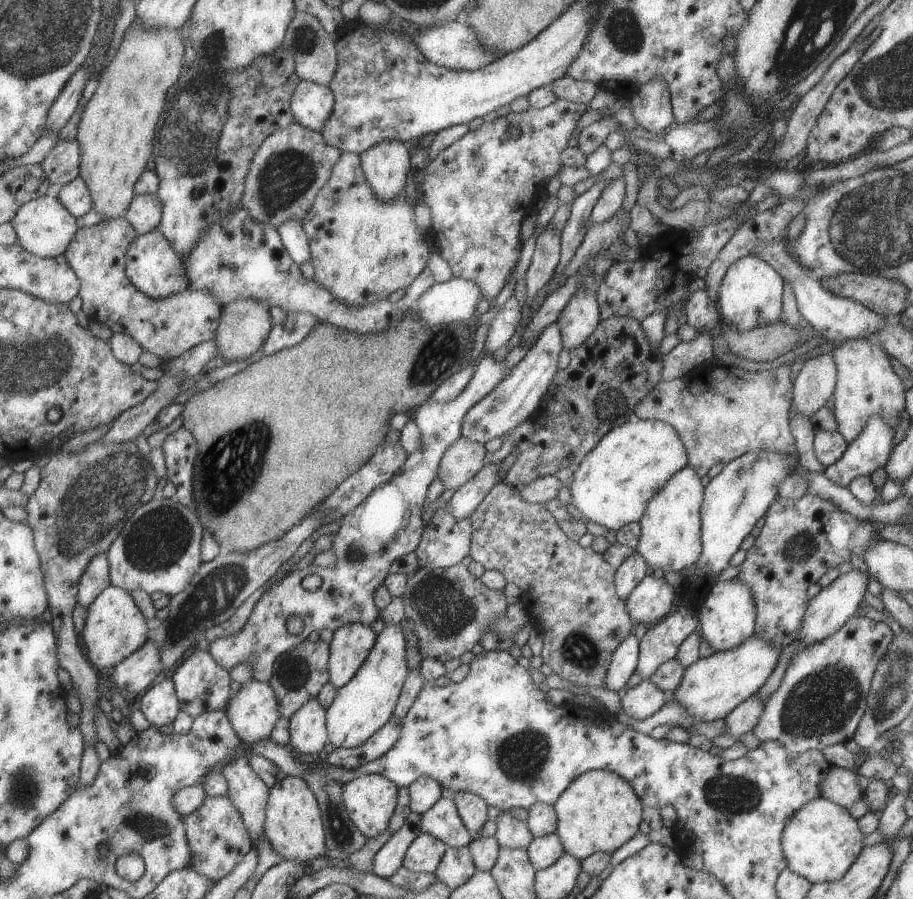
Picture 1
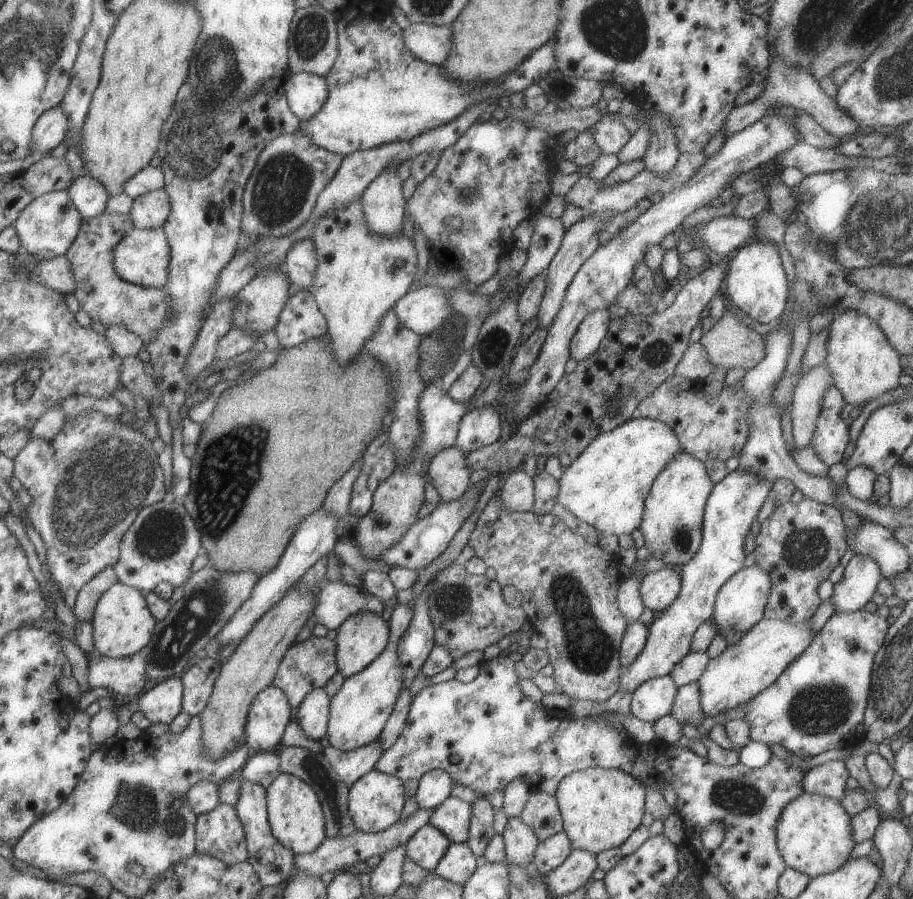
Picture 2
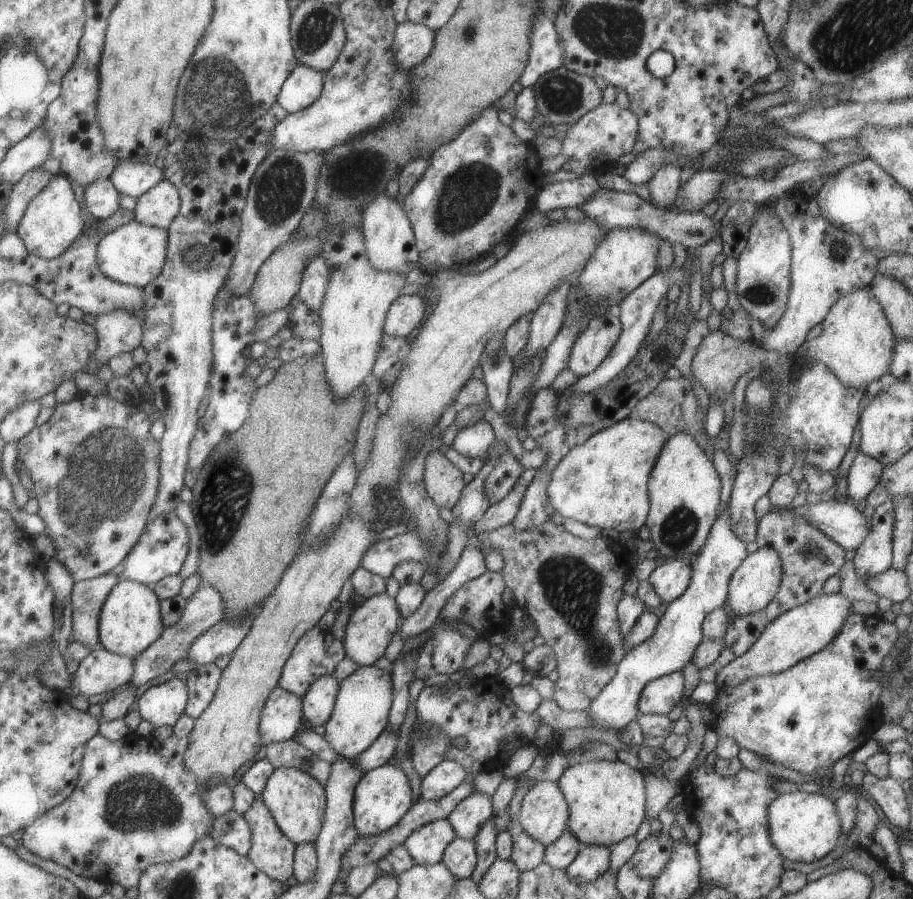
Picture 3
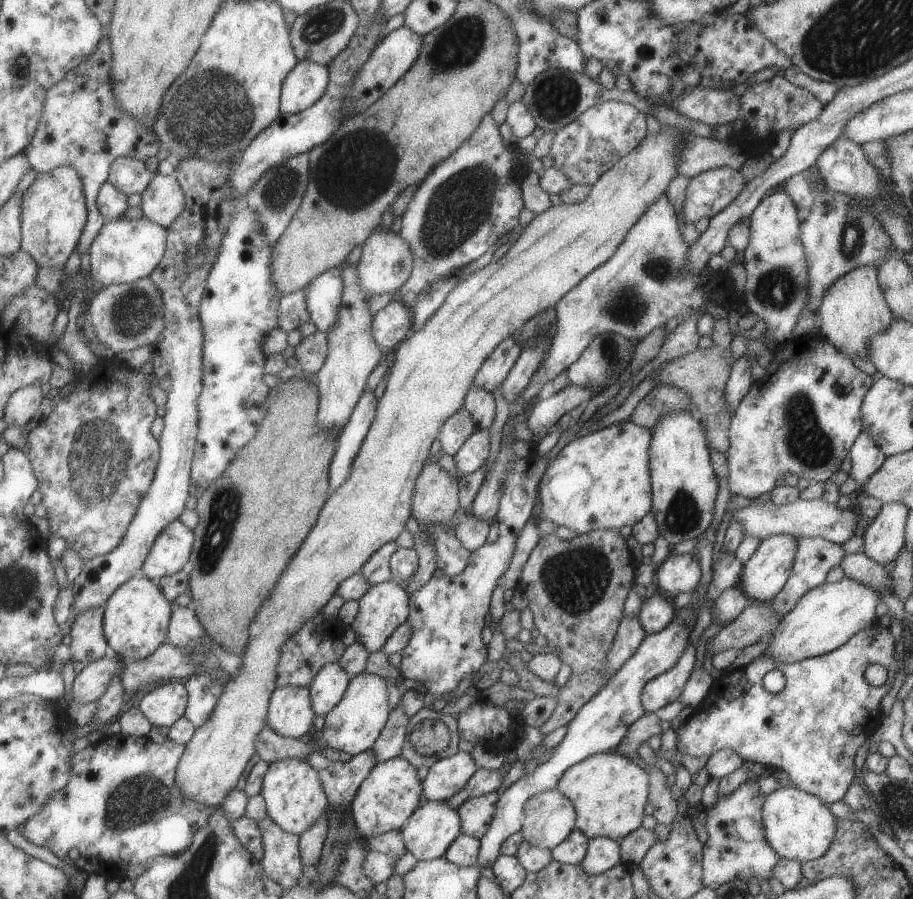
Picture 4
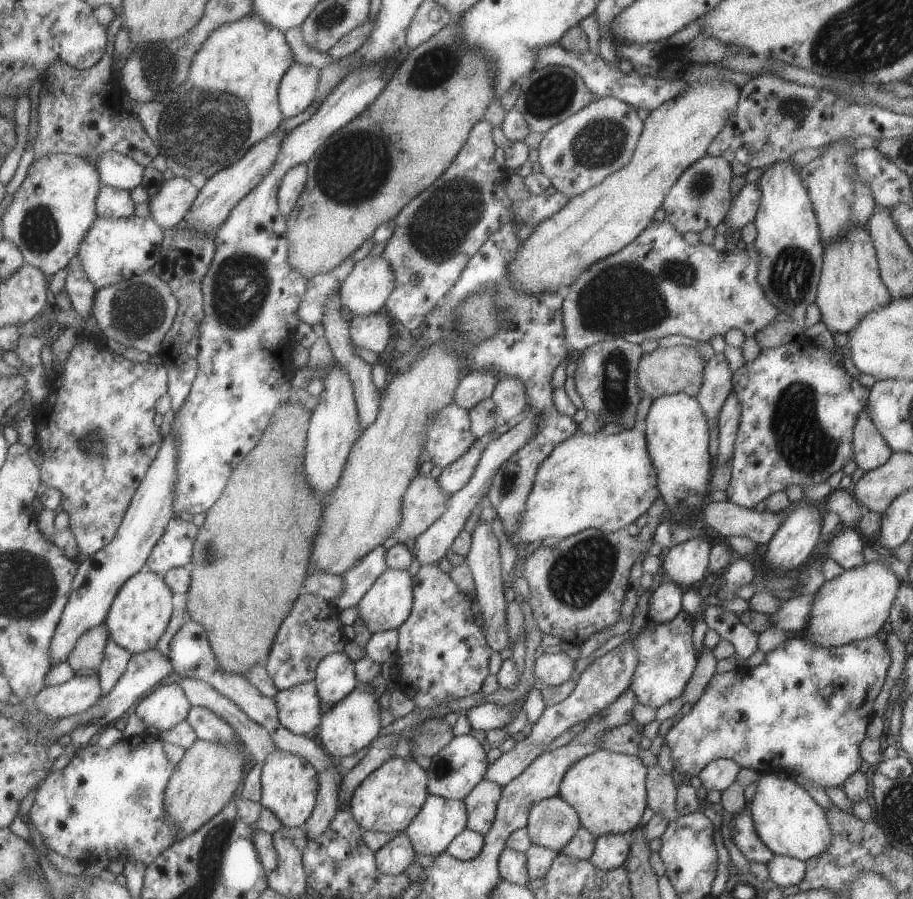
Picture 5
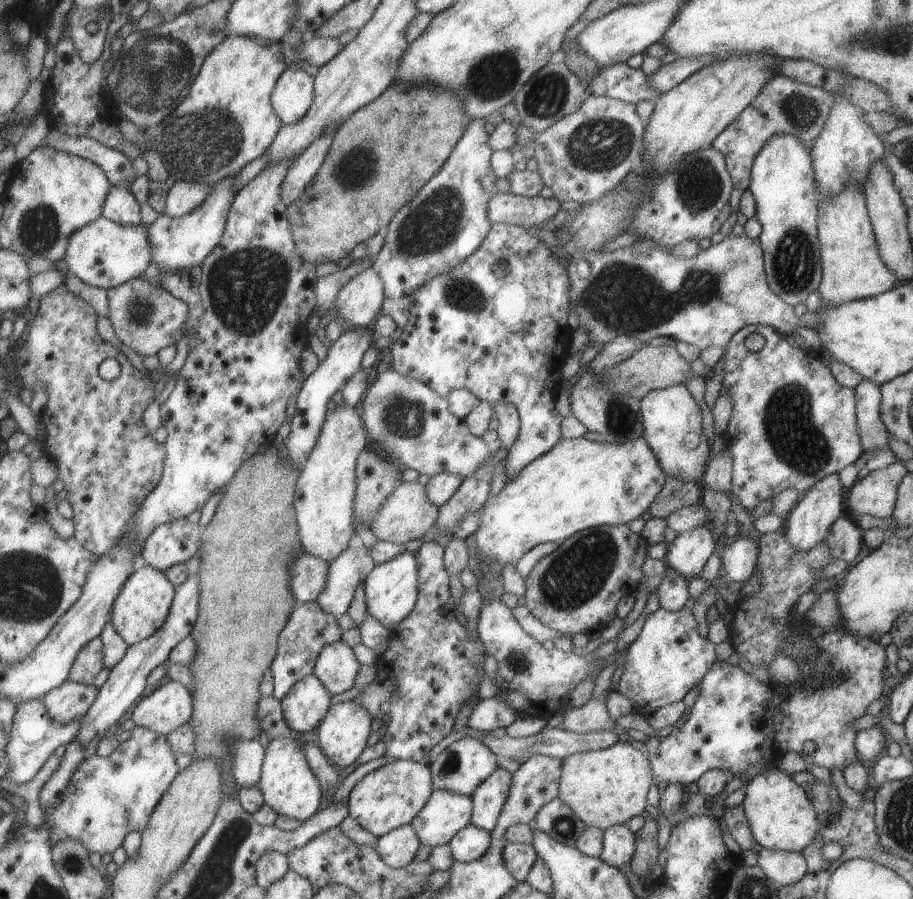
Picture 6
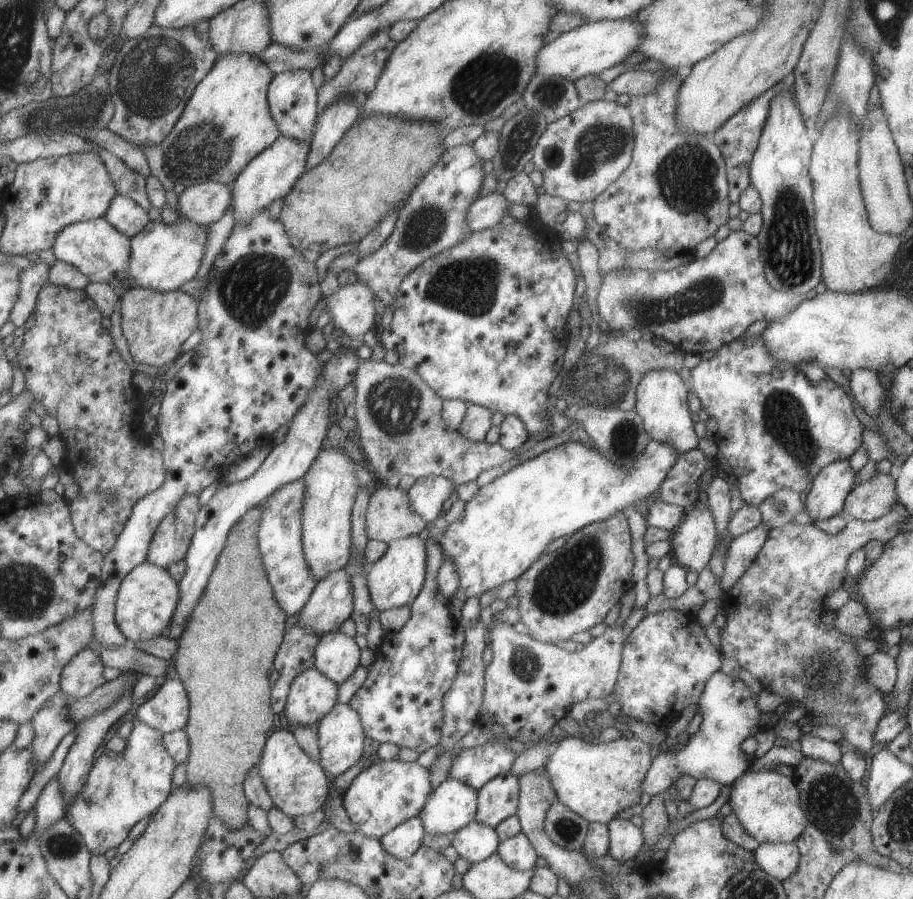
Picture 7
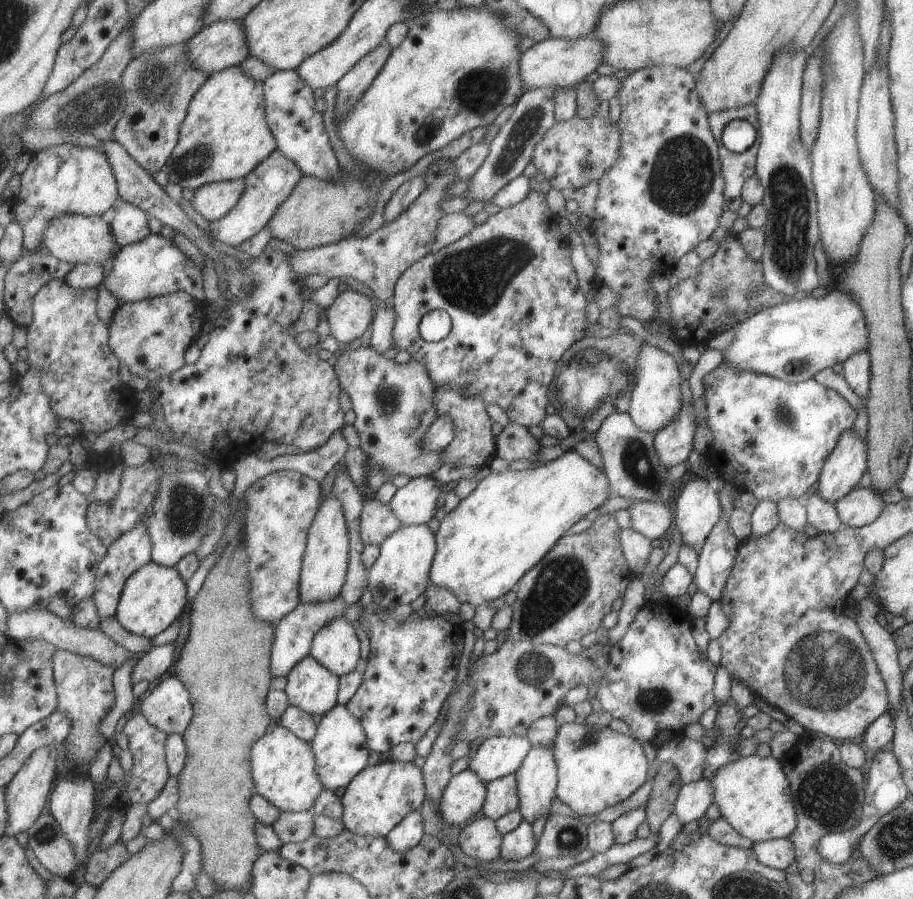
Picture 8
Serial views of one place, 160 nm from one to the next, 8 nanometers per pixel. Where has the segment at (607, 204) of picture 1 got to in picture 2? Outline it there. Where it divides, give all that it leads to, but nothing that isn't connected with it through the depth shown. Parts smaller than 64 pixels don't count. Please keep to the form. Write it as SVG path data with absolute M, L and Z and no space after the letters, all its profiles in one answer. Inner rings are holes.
M599 209L596 213L589 213L576 221L565 230L559 248L550 258L545 272L546 287L537 314L538 325L541 325L545 330L553 322L553 317L560 309L569 281L573 278L581 264L583 264L583 261L587 260L598 247L597 234L603 229L610 229L610 225L613 222L612 216L615 216L616 213L616 211L610 211L609 209Z

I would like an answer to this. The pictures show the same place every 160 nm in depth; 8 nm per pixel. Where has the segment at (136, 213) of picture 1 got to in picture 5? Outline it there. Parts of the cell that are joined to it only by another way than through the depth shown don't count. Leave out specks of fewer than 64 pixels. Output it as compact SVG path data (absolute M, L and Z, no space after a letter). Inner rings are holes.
M174 176L163 181L157 194L149 199L151 216L163 230L172 227L186 216L197 193L185 177Z

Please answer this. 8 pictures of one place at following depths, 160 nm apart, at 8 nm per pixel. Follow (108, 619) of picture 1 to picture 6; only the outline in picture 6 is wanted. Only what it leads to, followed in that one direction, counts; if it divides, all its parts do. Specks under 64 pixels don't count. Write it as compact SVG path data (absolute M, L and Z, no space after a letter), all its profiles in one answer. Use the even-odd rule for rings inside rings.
M141 563L132 574L132 578L128 580L124 591L117 598L112 612L113 624L125 642L136 645L155 635L167 620L174 596L175 586L164 575L164 571L157 570L149 564Z

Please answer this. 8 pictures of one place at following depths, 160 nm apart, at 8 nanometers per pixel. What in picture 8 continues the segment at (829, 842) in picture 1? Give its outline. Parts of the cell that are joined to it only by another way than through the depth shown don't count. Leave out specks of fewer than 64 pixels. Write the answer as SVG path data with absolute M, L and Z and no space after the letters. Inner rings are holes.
M756 755L735 758L733 762L719 766L709 778L709 784L720 817L739 836L749 838L752 843L786 838L795 830L797 818L789 794L789 782L775 758L759 758Z

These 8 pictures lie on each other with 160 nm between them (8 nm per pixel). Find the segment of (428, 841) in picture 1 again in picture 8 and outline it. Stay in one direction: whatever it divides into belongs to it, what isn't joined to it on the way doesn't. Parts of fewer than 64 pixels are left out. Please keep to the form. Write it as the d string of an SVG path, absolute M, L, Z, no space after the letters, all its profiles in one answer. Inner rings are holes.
M463 770L449 778L439 802L438 815L447 824L463 827L481 810L485 796L485 784L477 778L475 772Z

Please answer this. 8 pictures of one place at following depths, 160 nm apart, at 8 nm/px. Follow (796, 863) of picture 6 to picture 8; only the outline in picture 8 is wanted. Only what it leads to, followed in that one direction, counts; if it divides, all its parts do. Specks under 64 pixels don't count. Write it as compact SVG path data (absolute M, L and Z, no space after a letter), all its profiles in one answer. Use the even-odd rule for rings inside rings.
M787 837L755 842L751 850L760 864L771 869L785 871L795 858L793 844Z

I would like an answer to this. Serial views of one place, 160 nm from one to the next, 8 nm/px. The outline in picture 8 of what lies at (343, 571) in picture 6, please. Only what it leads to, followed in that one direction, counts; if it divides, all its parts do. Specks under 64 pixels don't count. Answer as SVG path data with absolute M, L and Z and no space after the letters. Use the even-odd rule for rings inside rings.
M337 595L331 600L325 602L315 602L315 604L299 604L293 608L291 612L285 614L279 621L273 624L273 643L270 651L269 674L273 677L286 677L289 670L297 664L301 658L310 655L310 645L313 636L323 627L329 620L337 618L343 614L346 608L345 602L341 600L341 596Z

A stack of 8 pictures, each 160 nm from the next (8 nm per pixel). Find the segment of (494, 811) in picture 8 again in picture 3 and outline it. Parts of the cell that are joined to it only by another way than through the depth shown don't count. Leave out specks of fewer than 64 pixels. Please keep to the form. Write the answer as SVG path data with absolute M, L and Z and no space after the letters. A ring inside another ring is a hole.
M475 791L460 800L447 815L456 837L473 839L477 830L492 816L490 797Z

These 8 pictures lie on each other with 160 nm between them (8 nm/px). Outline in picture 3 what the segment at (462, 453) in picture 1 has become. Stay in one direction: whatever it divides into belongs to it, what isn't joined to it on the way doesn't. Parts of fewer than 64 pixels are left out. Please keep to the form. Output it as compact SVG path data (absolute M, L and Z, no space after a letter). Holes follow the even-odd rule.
M432 450L424 458L423 482L436 507L450 509L464 489L462 472L441 451Z

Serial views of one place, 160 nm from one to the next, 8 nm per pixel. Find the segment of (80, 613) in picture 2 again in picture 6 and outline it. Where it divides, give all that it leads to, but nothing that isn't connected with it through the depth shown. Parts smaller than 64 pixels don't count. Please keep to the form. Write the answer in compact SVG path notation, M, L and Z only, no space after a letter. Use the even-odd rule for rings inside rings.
M99 636L81 650L67 680L93 684L95 676L104 667L104 642Z

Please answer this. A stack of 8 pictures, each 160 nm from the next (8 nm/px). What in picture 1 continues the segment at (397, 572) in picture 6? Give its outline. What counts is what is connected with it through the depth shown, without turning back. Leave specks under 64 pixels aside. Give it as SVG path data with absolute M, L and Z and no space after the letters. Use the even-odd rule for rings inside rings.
M349 623L332 632L328 644L328 683L341 688L363 664L373 646L376 634L361 623Z

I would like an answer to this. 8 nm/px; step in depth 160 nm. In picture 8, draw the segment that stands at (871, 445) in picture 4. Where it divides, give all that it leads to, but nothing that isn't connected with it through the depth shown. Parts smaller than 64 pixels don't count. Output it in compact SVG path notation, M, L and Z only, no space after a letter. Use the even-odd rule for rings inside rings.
M865 350L853 352L843 363L841 376L859 399L867 397L870 380L870 359Z

